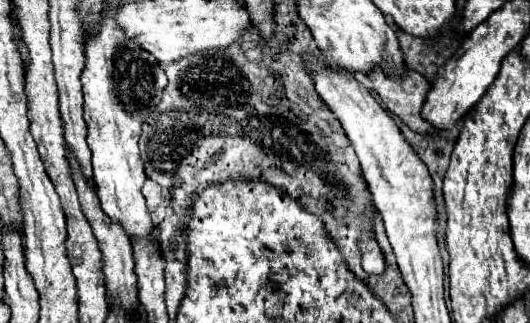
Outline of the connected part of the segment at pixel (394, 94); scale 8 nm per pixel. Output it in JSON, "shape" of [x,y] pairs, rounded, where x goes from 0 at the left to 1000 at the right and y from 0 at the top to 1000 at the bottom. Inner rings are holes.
{"shape":[[[766,217],[766,241],[758,254],[743,254],[743,241],[728,241],[725,229],[698,229],[702,272],[713,285],[728,334],[747,353],[762,384],[770,384],[789,415],[819,415],[823,396],[792,359],[792,341],[804,316],[808,279],[815,279],[811,254],[781,223]]]}

